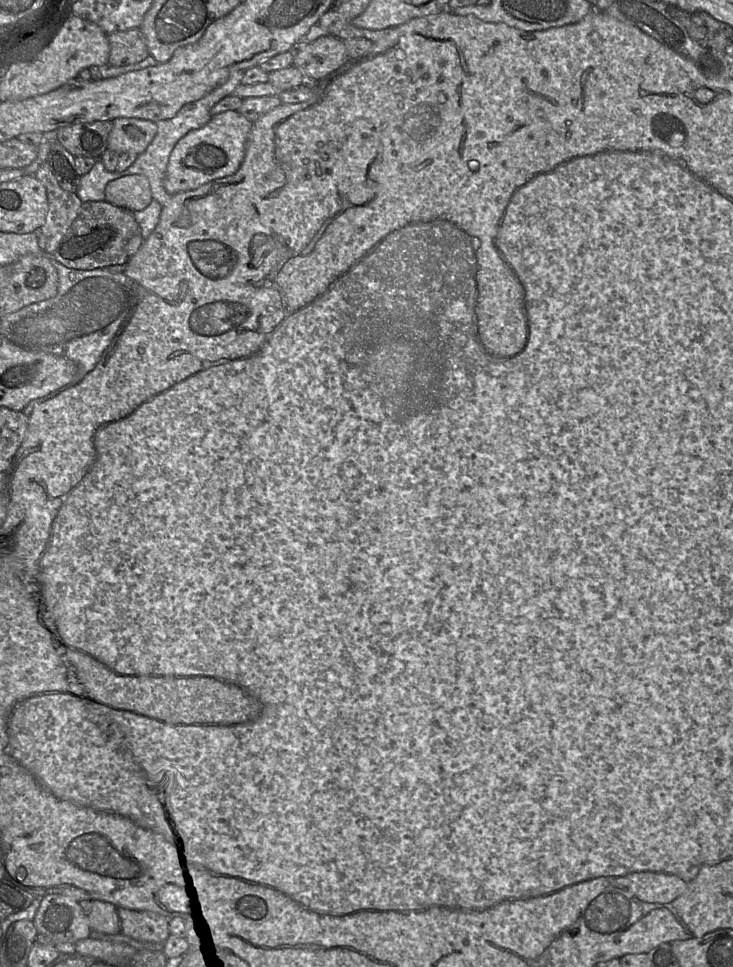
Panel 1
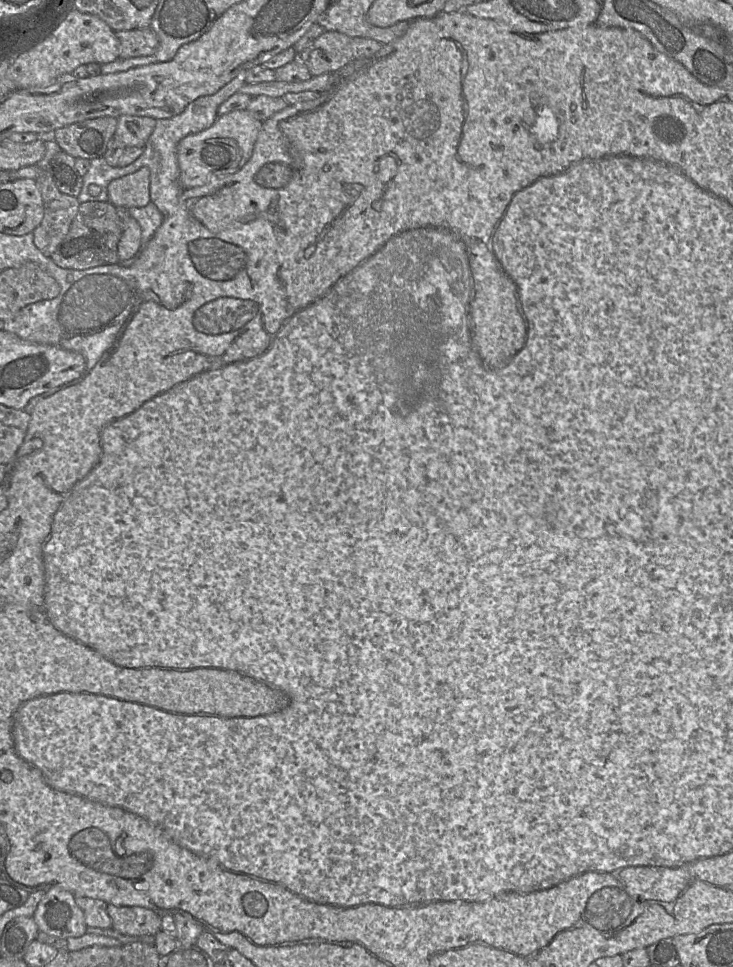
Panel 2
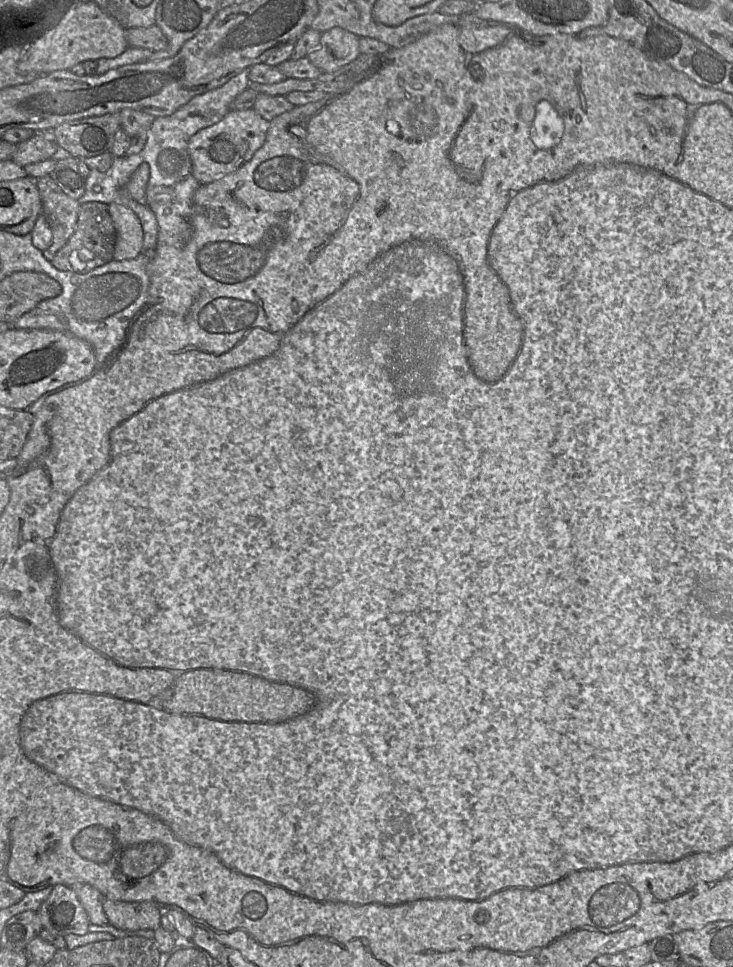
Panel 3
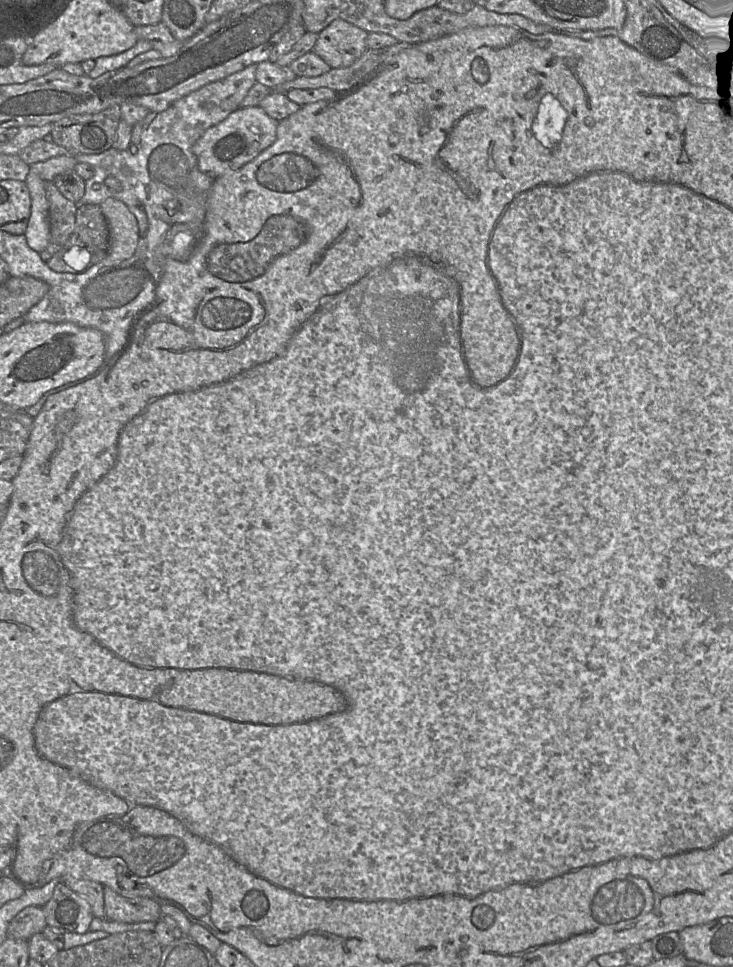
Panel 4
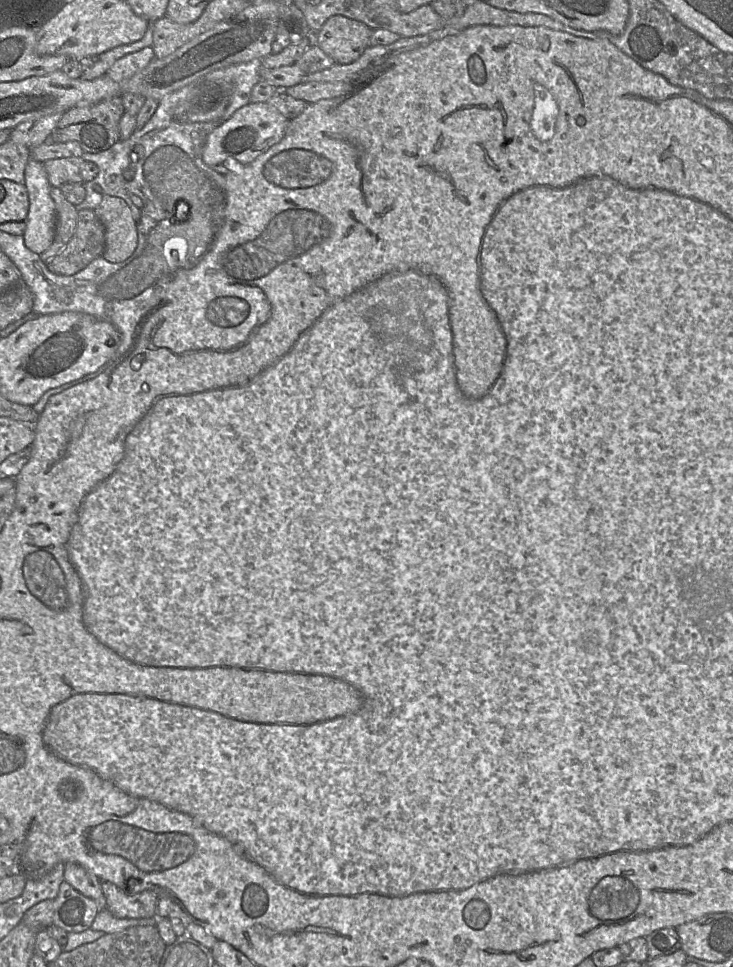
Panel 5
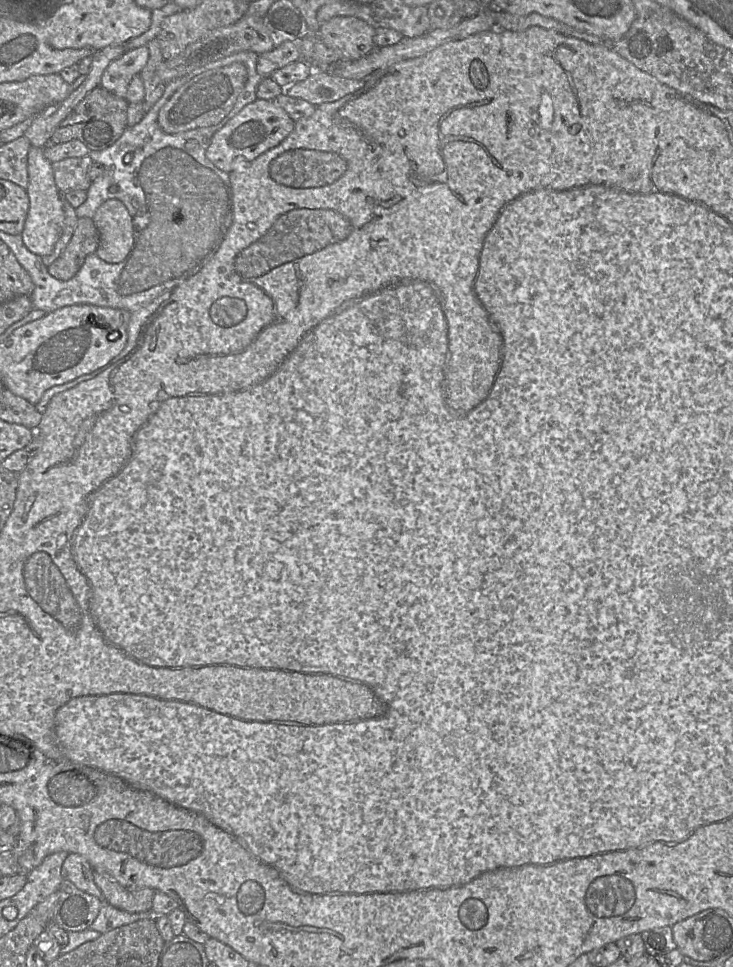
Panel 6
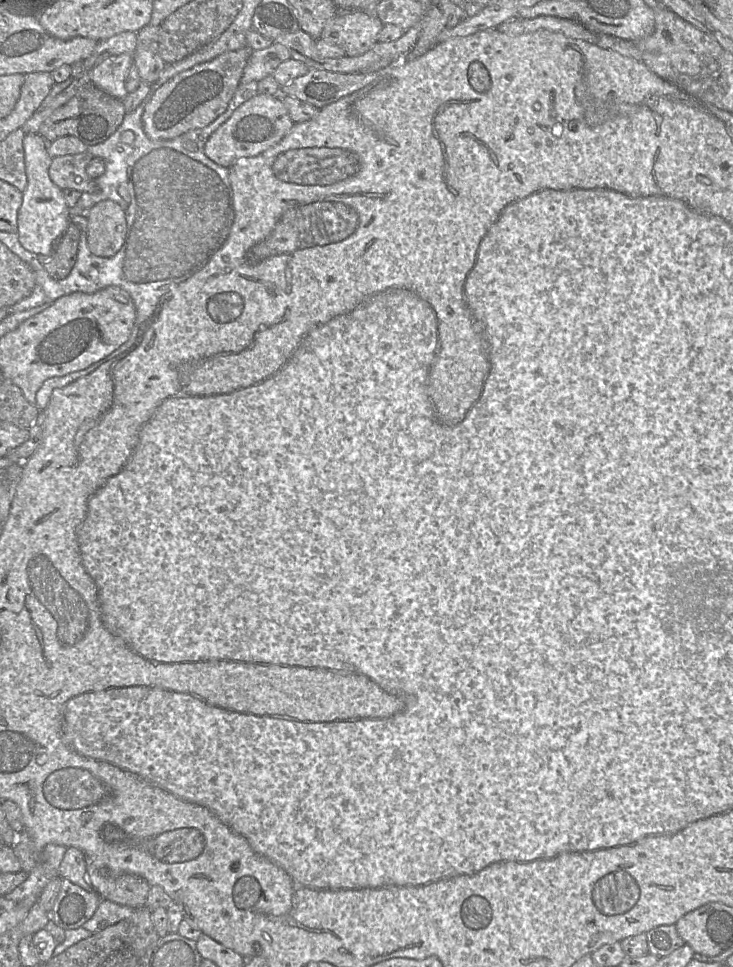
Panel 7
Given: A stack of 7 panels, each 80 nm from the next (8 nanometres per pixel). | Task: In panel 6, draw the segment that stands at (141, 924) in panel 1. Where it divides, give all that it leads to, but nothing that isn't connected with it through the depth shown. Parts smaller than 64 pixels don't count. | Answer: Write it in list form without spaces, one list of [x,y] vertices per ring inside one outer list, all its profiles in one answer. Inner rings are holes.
[[[93,869],[93,878],[103,894],[102,903],[107,903],[129,913],[149,912],[151,910],[155,894],[155,890],[152,888],[129,890],[104,872],[95,869]]]

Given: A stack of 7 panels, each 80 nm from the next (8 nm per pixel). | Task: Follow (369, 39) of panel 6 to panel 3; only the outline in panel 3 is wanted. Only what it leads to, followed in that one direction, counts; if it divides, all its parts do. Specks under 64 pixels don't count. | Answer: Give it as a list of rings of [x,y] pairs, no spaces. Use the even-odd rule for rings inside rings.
[[[340,27],[321,34],[318,47],[306,57],[324,73],[335,72],[360,55],[360,37]]]

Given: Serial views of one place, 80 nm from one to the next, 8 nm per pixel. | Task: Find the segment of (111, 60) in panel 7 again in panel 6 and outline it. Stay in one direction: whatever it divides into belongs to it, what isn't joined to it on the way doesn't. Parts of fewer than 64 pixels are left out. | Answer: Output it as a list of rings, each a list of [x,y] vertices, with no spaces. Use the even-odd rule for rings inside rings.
[[[146,45],[125,51],[104,70],[100,86],[116,96],[125,98],[131,79],[140,74],[148,57],[149,50]]]

